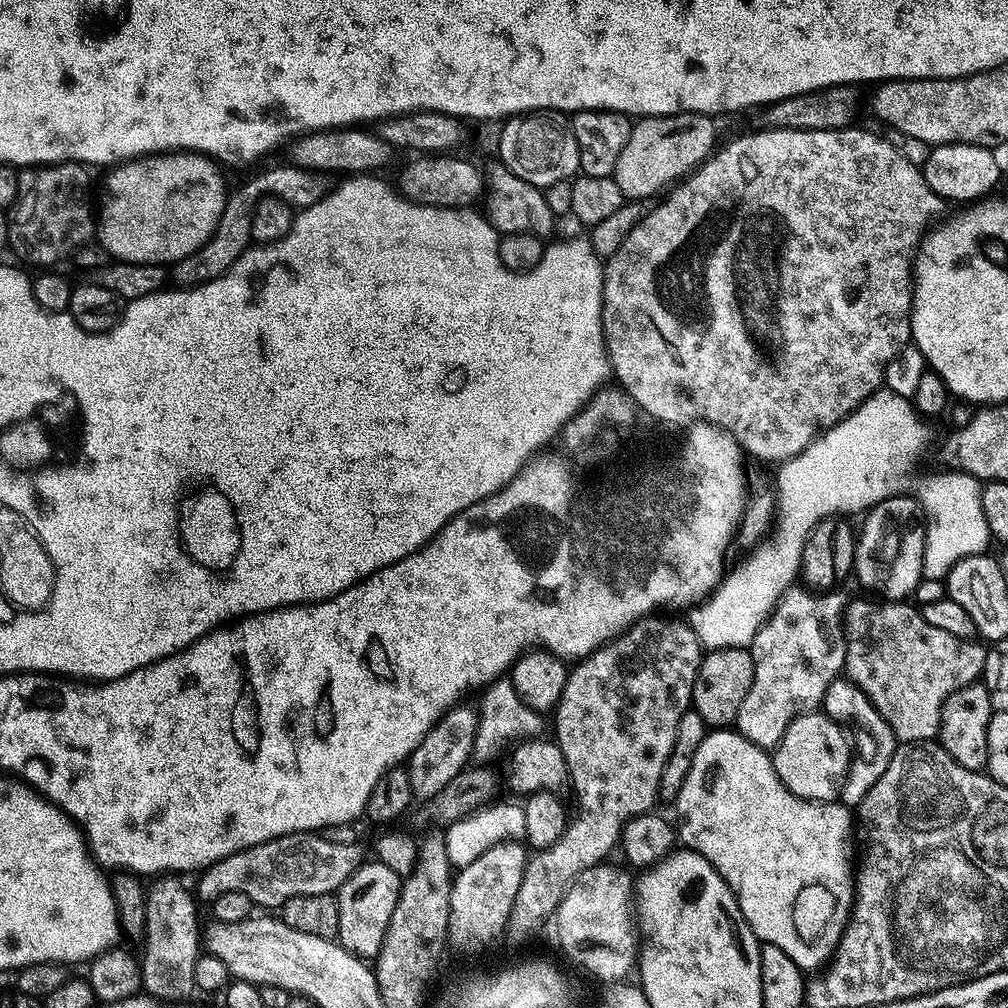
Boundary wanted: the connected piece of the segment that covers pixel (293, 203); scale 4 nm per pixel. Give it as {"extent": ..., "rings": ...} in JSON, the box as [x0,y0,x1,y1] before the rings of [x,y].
{"extent":[174,166,318,286],"rings":[[[295,166],[288,168],[272,168],[253,180],[248,180],[237,192],[233,191],[228,198],[228,205],[222,210],[222,218],[216,227],[216,233],[203,244],[193,256],[188,256],[175,265],[174,276],[180,279],[179,283],[184,286],[205,284],[207,280],[218,278],[222,273],[229,272],[234,262],[247,252],[253,243],[252,219],[256,213],[256,204],[266,196],[277,196],[285,200],[293,210],[309,208],[318,198],[316,192],[317,180],[313,173]]]}

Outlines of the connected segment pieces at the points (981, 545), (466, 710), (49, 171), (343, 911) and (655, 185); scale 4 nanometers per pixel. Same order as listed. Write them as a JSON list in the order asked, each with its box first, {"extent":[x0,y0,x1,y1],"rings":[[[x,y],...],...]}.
[{"extent":[917,470,992,581],"rings":[[[944,470],[942,474],[936,474],[929,478],[928,482],[921,484],[917,499],[923,509],[926,527],[926,550],[924,552],[922,575],[925,580],[943,581],[952,569],[966,556],[983,555],[989,548],[988,542],[992,540],[989,524],[986,522],[985,511],[982,510],[981,494],[983,492],[981,481],[975,476],[955,470]]]},{"extent":[406,705,479,801],"rings":[[[453,705],[429,729],[406,762],[409,784],[415,799],[431,801],[467,767],[475,751],[479,713],[472,707]]]},{"extent":[7,164,98,270],"rings":[[[50,164],[47,166],[37,166],[35,168],[26,168],[23,169],[18,175],[18,198],[12,203],[10,211],[7,213],[8,218],[8,242],[7,247],[12,248],[12,252],[21,260],[19,263],[24,264],[33,264],[36,267],[36,270],[52,270],[57,266],[60,266],[60,263],[63,260],[68,260],[72,255],[79,253],[81,250],[89,247],[93,243],[94,237],[98,232],[98,216],[94,211],[94,204],[92,208],[92,176],[87,167],[82,164]]]},{"extent":[335,862,402,958],"rings":[[[379,862],[371,863],[361,863],[335,893],[338,906],[338,942],[348,952],[361,958],[375,958],[380,953],[402,883],[402,878],[394,870],[390,870],[390,866]]]},{"extent":[614,111,717,202],"rings":[[[681,111],[672,116],[645,116],[637,119],[630,130],[626,147],[622,154],[618,154],[614,173],[625,198],[632,202],[645,202],[651,196],[659,197],[665,190],[695,172],[717,147],[716,124],[712,120],[715,119],[711,115],[702,112]]]}]

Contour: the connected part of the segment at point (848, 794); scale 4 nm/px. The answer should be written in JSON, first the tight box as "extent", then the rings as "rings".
{"extent":[822,678,898,806],"rings":[[[838,678],[830,682],[824,695],[822,711],[831,720],[841,726],[847,726],[854,733],[854,759],[848,765],[848,777],[844,779],[839,799],[849,806],[858,805],[862,798],[866,798],[866,794],[870,794],[870,786],[874,786],[874,782],[878,782],[878,778],[886,774],[890,758],[894,758],[898,747],[896,735],[894,730],[890,730],[886,718],[878,714],[874,702],[870,702],[868,695],[853,680],[847,678]]]}

